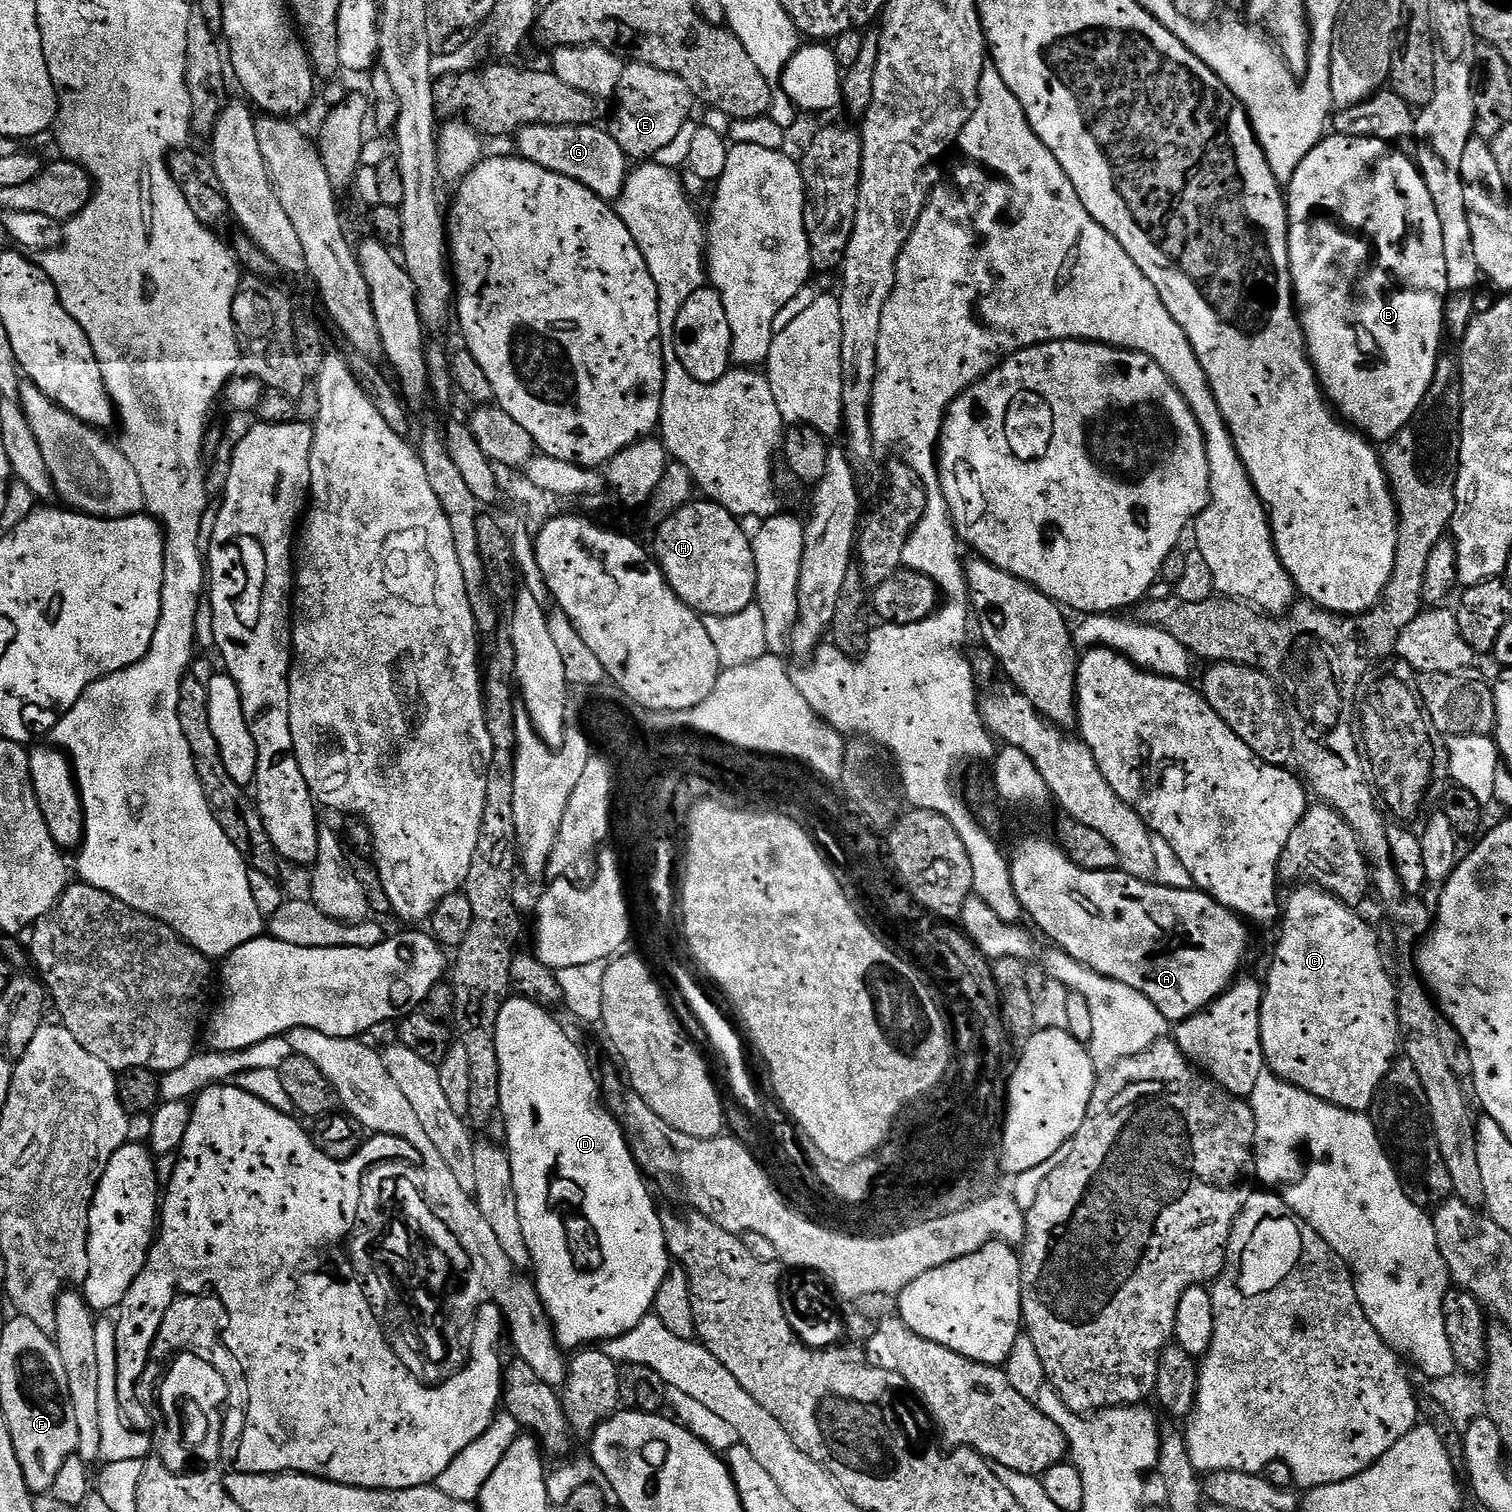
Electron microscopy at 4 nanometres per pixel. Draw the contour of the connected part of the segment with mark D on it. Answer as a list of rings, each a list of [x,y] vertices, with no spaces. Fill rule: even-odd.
[[[510,998],[504,1003],[503,1010],[498,1014],[496,1027],[496,1045],[498,1046],[498,1066],[500,1067],[500,1093],[502,1106],[500,1115],[504,1121],[504,1135],[512,1136],[512,1173],[514,1174],[514,1190],[520,1198],[520,1217],[522,1218],[522,1235],[526,1237],[526,1250],[530,1250],[536,1292],[544,1303],[548,1319],[556,1329],[556,1343],[561,1349],[580,1350],[585,1346],[596,1346],[615,1336],[626,1334],[642,1322],[642,1318],[653,1311],[656,1295],[662,1282],[668,1277],[670,1253],[668,1240],[664,1237],[664,1227],[660,1221],[661,1213],[656,1212],[656,1204],[648,1193],[649,1185],[646,1177],[636,1165],[628,1137],[624,1135],[619,1120],[608,1111],[602,1103],[602,1092],[598,1080],[592,1077],[592,1068],[584,1057],[584,1052],[564,1033],[564,1028],[555,1020],[553,1013],[546,1008],[540,1008],[534,1002],[523,998]]]

